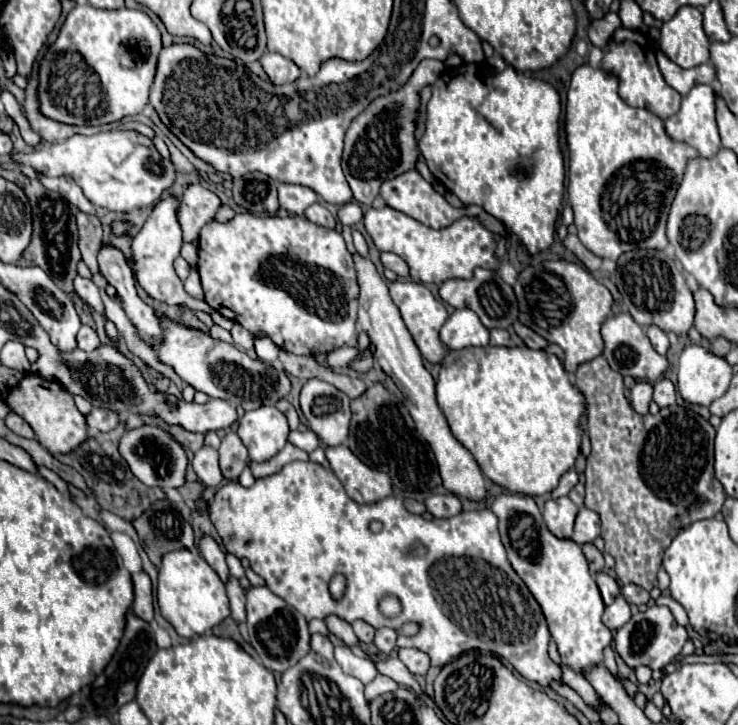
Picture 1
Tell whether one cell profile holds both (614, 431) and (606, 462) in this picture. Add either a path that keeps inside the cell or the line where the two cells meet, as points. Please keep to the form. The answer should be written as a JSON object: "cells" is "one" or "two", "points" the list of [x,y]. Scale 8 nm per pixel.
{"cells":"one","points":[[606,452]]}

